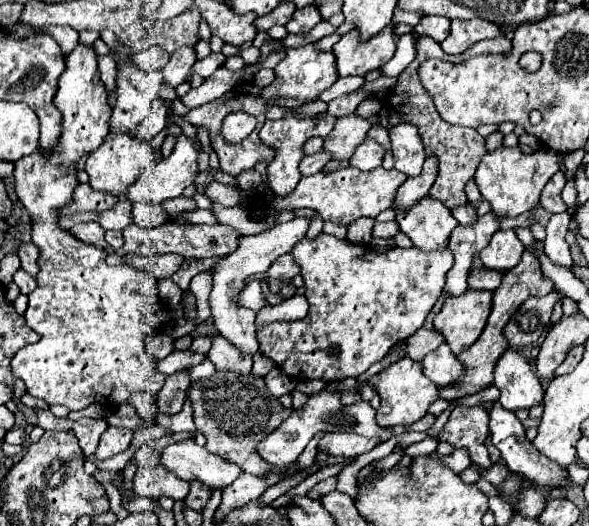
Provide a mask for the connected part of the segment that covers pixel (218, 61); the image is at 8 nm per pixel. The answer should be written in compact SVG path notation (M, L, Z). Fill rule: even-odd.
M211 53L209 57L205 57L205 59L199 59L195 65L193 65L193 69L191 71L195 71L195 73L199 73L203 79L207 79L209 75L213 75L219 67L223 67L225 65L225 55L223 53Z

